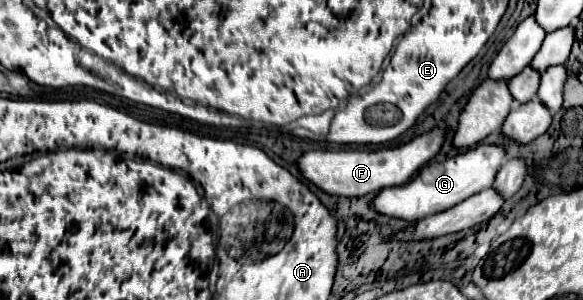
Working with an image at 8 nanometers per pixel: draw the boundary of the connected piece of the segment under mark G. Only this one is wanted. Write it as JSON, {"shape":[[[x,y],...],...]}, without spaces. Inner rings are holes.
{"shape":[[[479,144],[477,148],[469,150],[467,154],[459,154],[453,158],[447,158],[443,162],[433,162],[427,164],[425,168],[419,170],[419,174],[409,180],[403,186],[395,186],[395,188],[383,188],[373,200],[371,200],[371,208],[383,216],[391,216],[391,218],[399,218],[399,220],[407,220],[407,222],[415,222],[419,218],[427,218],[431,214],[443,212],[463,200],[467,200],[469,196],[491,188],[495,174],[499,170],[499,166],[505,160],[505,148],[503,144],[495,144],[495,146],[487,146],[487,144]]]}

